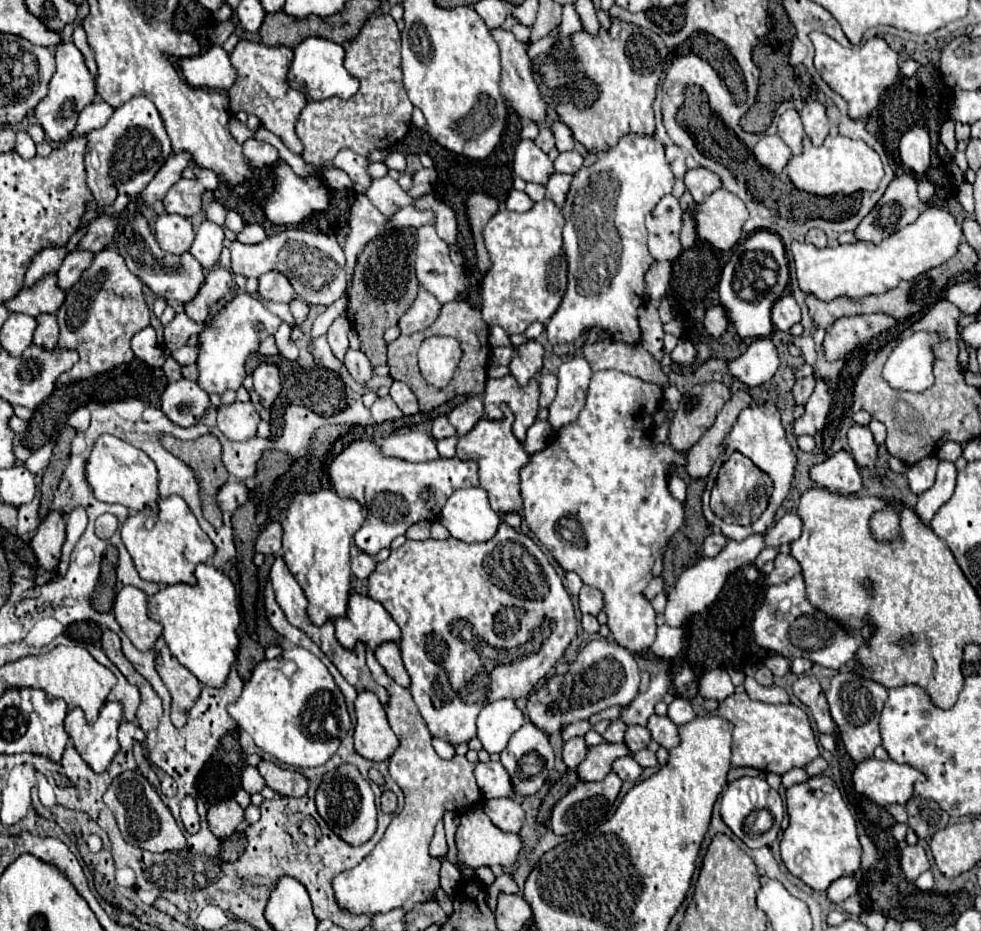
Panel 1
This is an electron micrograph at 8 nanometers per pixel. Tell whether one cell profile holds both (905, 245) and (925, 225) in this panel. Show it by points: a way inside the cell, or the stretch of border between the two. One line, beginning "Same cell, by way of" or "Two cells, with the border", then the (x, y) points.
Same cell, by way of (915, 235)

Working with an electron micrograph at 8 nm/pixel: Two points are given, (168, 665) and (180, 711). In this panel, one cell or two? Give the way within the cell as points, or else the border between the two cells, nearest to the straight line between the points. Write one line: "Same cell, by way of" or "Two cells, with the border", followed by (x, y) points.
Same cell, by way of (173, 688)

